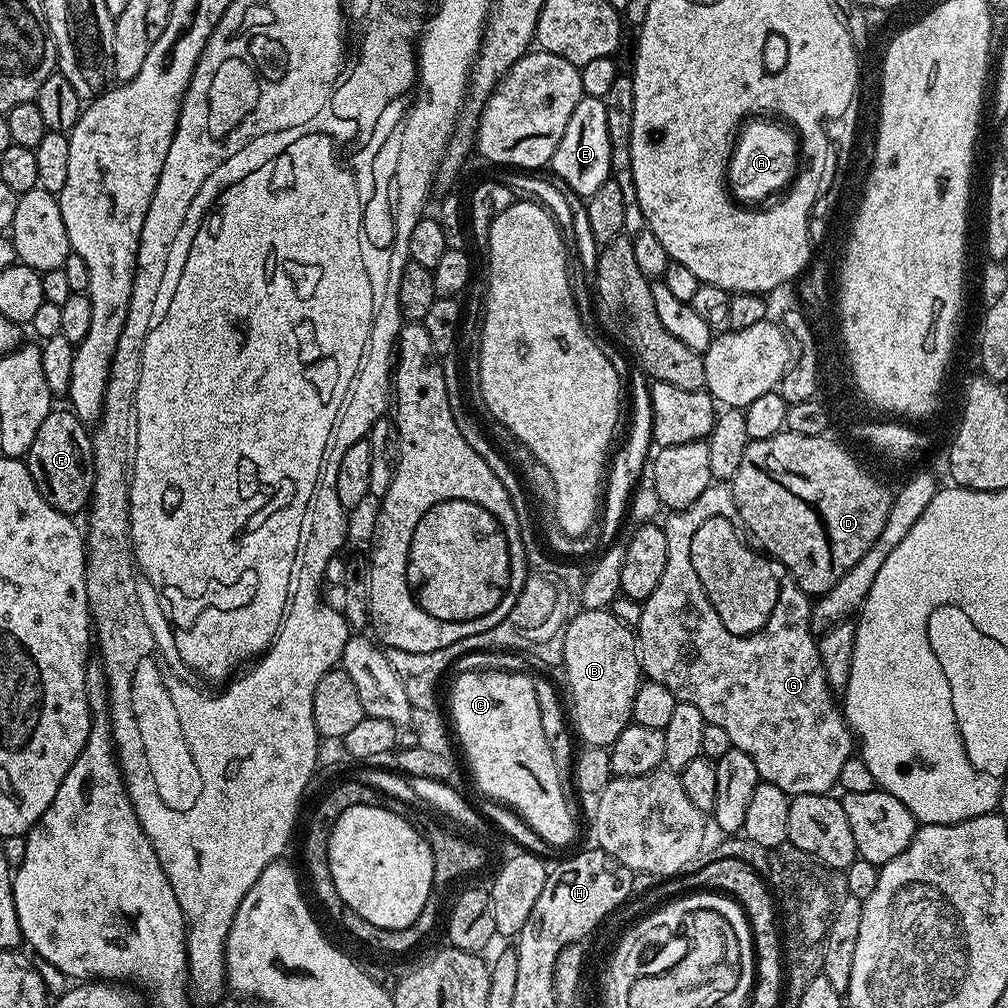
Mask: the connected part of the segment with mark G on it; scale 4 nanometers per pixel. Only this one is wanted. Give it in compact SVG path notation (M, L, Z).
M724 482L713 483L684 511L673 511L668 516L668 524L663 525L668 539L666 570L662 570L658 586L654 586L654 594L643 600L644 609L638 625L638 651L643 675L666 686L679 703L695 706L705 724L722 726L722 730L730 734L732 746L754 758L754 766L763 783L776 784L778 790L790 798L831 793L832 787L835 789L839 785L842 765L854 755L854 733L848 727L822 666L820 645L812 630L813 601L795 580L785 579L780 585L780 599L764 628L749 636L730 634L711 605L690 560L694 532L702 522L715 516L735 522L740 518L732 489Z

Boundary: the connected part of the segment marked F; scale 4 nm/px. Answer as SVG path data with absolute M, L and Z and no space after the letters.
M53 410L38 426L34 446L30 446L26 463L34 478L34 486L43 488L92 488L94 486L94 458L92 457L92 438L85 421L79 420L71 410Z

